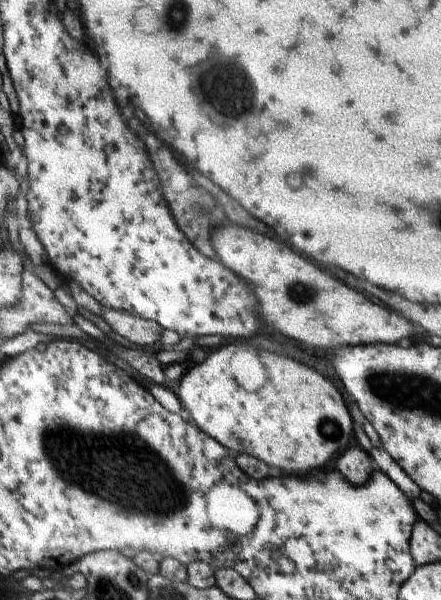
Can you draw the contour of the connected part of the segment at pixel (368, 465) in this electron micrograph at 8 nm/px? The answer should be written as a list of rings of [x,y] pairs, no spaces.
[[[346,448],[332,464],[341,472],[341,476],[353,485],[364,485],[368,482],[375,466],[373,459],[362,448]]]

